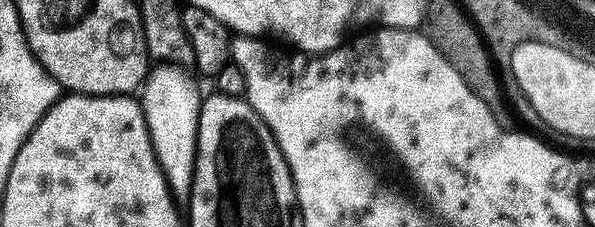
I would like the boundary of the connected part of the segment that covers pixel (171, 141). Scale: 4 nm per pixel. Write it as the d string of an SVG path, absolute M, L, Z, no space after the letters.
M163 62L155 67L148 71L141 88L143 117L147 120L147 132L155 147L155 157L159 160L172 197L176 201L187 202L191 198L195 177L195 149L199 147L201 95L198 86L179 69L182 67L171 62Z

